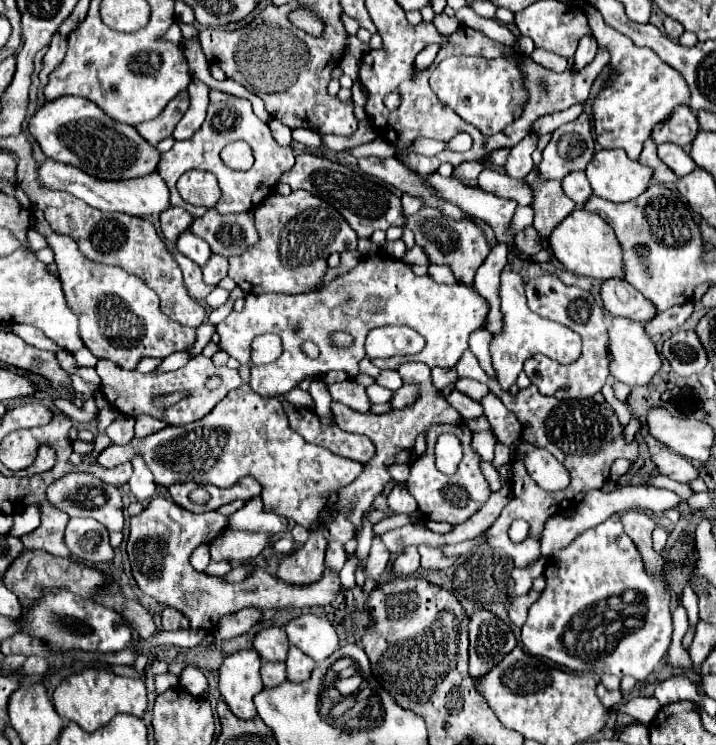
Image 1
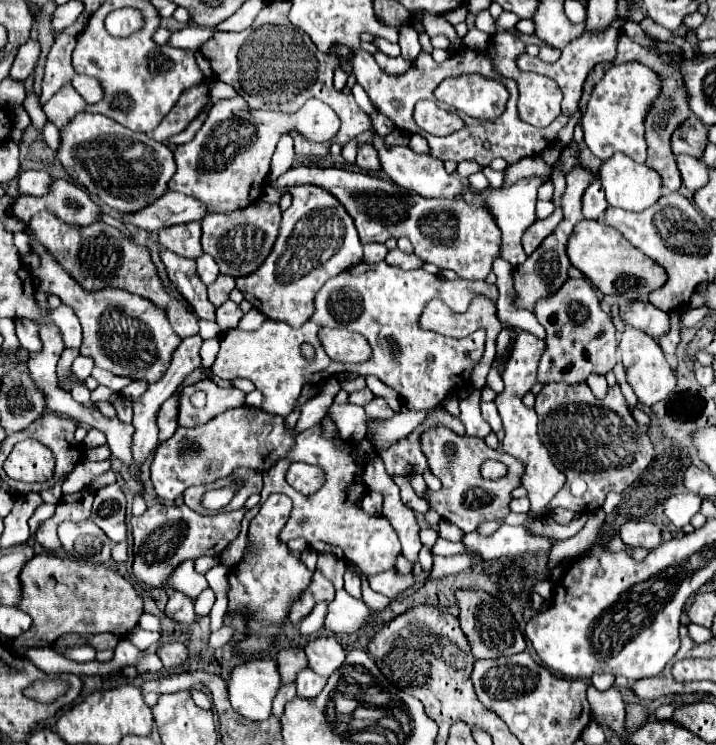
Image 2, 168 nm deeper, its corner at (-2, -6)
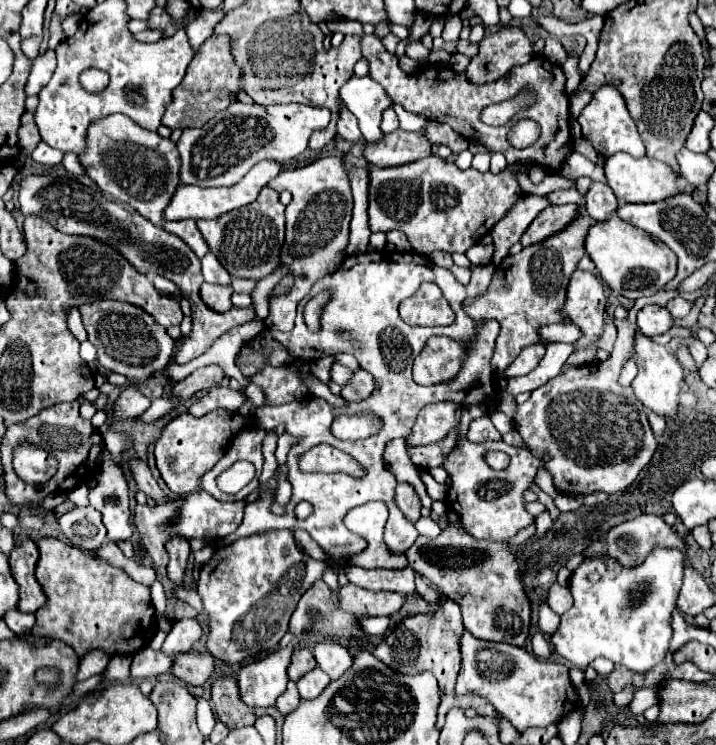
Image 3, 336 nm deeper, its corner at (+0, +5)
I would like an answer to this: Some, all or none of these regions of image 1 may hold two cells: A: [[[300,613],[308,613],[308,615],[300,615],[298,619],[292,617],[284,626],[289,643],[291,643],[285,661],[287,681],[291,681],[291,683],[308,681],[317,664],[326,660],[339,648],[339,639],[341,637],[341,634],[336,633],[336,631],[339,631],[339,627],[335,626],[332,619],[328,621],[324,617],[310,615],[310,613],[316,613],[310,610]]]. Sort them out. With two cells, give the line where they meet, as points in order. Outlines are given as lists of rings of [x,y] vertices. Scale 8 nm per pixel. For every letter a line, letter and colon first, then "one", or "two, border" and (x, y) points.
A: two, border (291, 646), (294, 645), (303, 651), (316, 664)

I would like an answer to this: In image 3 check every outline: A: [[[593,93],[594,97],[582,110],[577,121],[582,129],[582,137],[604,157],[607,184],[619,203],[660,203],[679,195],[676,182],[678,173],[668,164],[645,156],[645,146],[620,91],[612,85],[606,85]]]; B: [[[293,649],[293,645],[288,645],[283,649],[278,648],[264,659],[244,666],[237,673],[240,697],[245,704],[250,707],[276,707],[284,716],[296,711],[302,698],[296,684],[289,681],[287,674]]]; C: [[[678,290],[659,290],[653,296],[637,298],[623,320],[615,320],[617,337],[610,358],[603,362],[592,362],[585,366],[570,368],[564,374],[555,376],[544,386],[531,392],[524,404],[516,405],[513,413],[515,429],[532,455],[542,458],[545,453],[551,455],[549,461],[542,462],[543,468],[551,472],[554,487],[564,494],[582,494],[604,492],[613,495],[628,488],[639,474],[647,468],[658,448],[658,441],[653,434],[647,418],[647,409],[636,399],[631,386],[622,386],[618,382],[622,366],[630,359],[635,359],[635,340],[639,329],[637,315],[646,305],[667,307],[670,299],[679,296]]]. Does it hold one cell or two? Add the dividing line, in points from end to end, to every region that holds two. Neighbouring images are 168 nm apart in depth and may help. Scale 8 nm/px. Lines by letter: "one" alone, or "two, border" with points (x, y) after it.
A: two, border (644, 156), (633, 157), (624, 151), (618, 151), (605, 159)
B: two, border (289, 681), (286, 684), (286, 690), (274, 703), (275, 706)
C: one

